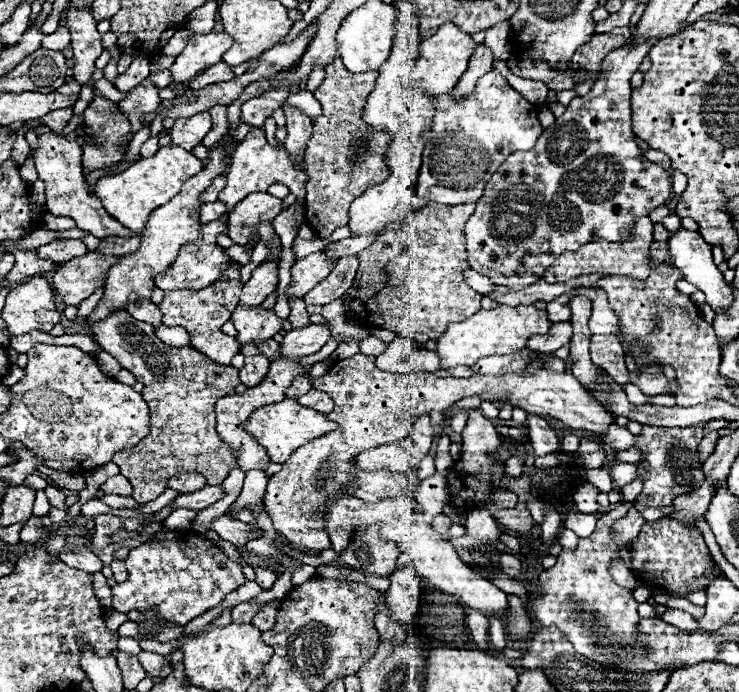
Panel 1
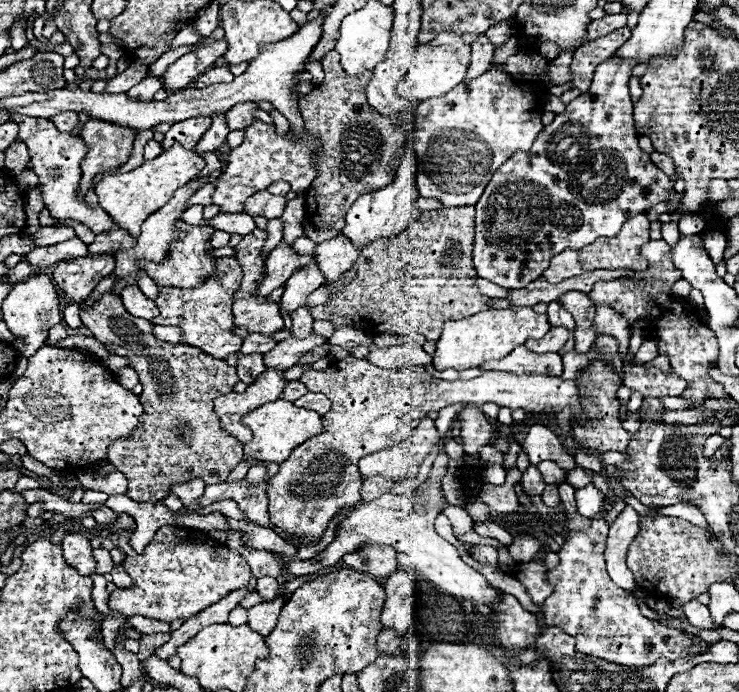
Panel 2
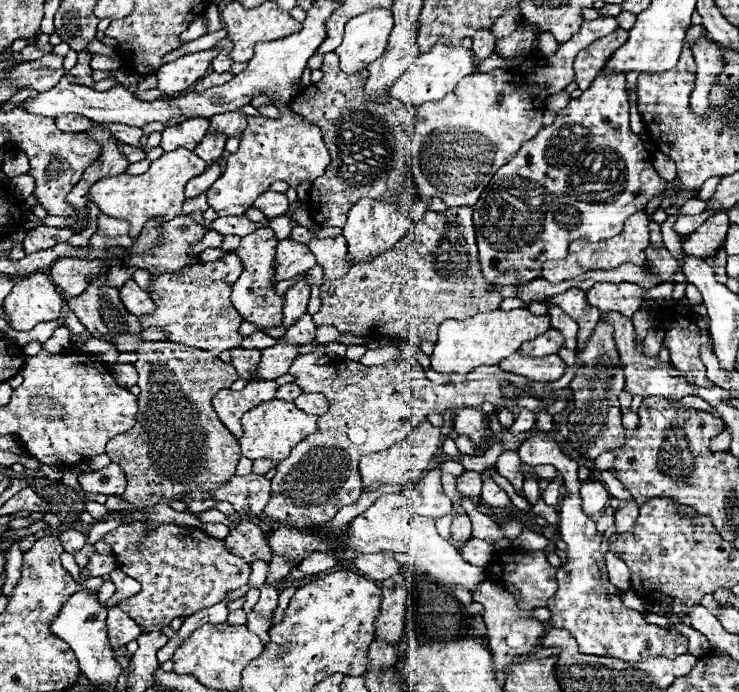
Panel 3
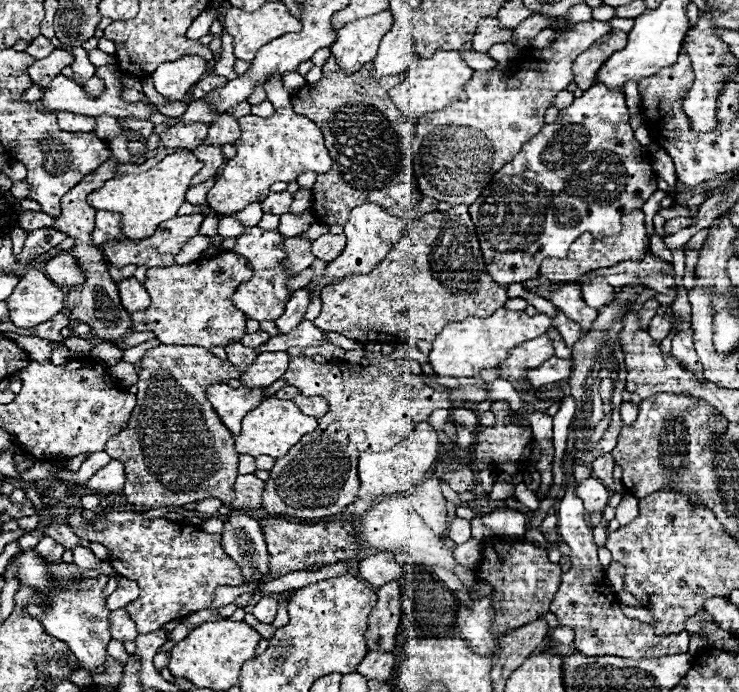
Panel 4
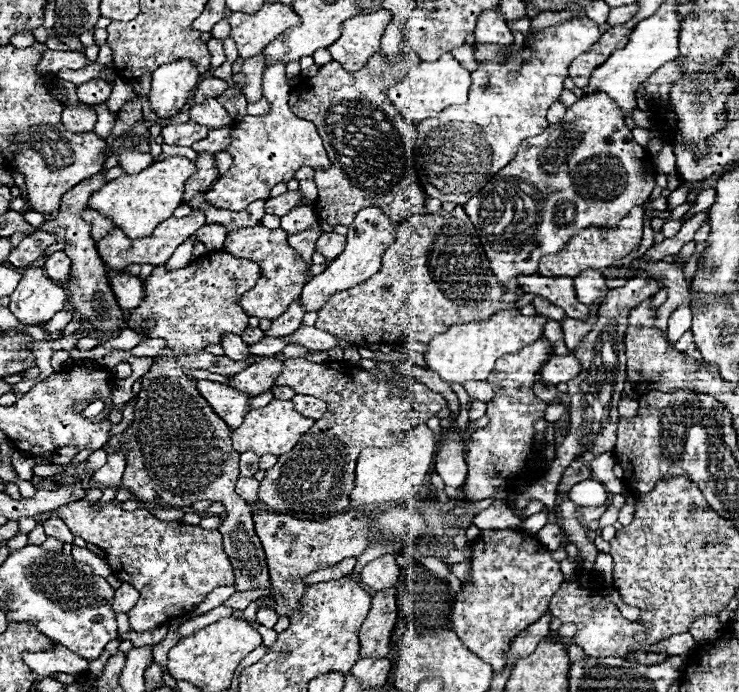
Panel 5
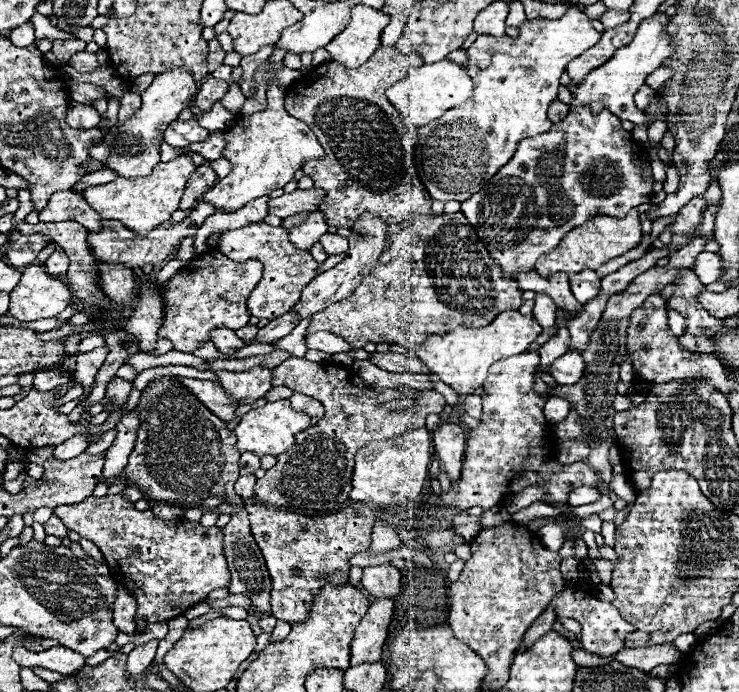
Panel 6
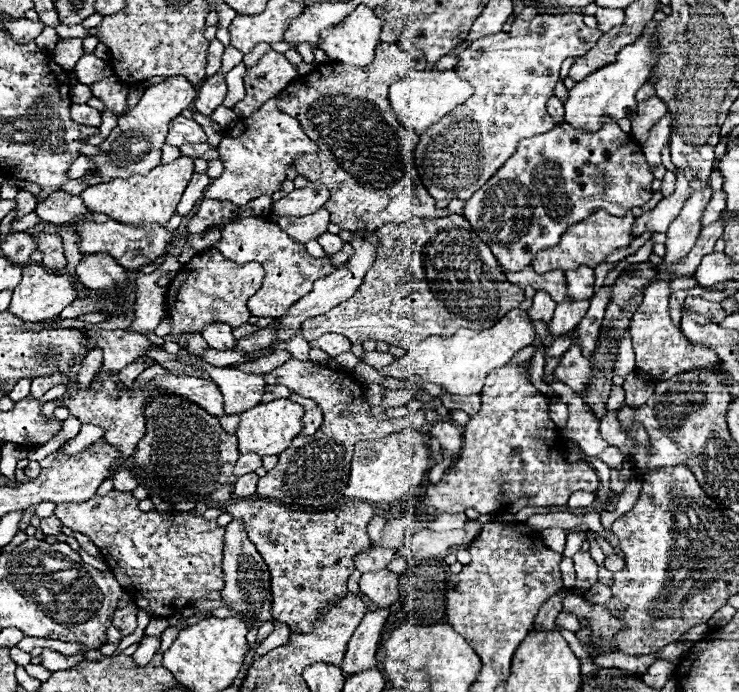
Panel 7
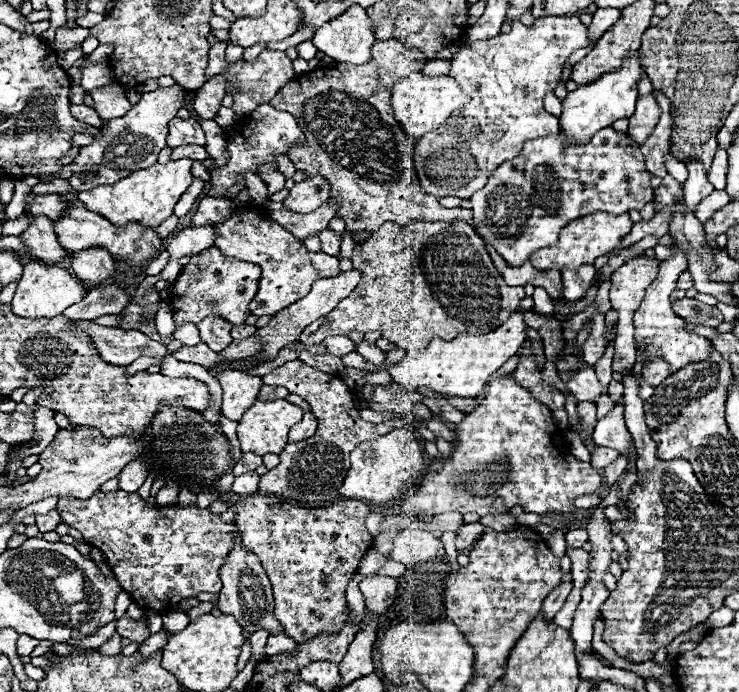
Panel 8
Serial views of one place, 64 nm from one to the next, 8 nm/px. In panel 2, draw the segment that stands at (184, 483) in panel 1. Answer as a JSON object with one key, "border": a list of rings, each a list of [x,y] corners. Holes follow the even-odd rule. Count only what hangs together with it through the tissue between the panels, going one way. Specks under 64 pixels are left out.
{"border":[[[194,480],[192,484],[178,484],[172,488],[172,494],[176,494],[182,504],[190,510],[198,510],[200,508],[200,496],[202,496],[202,490],[204,490],[204,482],[202,480]]]}

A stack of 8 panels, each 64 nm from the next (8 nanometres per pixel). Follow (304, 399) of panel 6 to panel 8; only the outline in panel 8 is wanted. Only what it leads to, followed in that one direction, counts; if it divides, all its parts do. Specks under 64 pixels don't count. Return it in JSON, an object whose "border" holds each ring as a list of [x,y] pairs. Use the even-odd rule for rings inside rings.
{"border":[[[306,412],[304,418],[300,420],[298,426],[292,426],[292,432],[288,434],[288,444],[292,442],[298,442],[298,440],[304,440],[304,438],[310,438],[314,432],[316,432],[316,416],[312,412]]]}

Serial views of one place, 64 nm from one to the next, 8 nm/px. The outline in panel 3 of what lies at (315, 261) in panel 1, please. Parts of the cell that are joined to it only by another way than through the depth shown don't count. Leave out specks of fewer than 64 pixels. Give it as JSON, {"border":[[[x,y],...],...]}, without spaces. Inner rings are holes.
{"border":[[[306,278],[300,280],[294,288],[290,288],[284,296],[286,296],[286,300],[284,300],[282,326],[288,328],[288,326],[292,326],[294,318],[300,318],[300,314],[306,312],[308,298],[310,298],[310,288],[308,288],[308,284],[306,284]]]}

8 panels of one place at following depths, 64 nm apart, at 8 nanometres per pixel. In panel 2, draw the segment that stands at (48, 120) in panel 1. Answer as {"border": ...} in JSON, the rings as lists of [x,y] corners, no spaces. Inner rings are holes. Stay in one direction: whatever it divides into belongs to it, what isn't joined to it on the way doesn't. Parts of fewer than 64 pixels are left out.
{"border":[[[64,112],[64,114],[52,116],[52,122],[56,124],[56,128],[58,128],[60,132],[72,132],[72,130],[78,126],[80,118],[78,118],[76,112]]]}

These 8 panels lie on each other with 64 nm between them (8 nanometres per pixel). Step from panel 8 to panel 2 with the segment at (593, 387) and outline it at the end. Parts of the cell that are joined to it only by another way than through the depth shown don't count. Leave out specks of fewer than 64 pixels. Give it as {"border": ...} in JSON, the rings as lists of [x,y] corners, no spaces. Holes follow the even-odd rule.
{"border":[[[518,346],[512,350],[512,354],[484,362],[480,366],[482,370],[502,370],[512,374],[548,374],[548,376],[560,376],[562,374],[562,358],[560,354],[532,354],[530,350],[524,350],[524,346]]]}

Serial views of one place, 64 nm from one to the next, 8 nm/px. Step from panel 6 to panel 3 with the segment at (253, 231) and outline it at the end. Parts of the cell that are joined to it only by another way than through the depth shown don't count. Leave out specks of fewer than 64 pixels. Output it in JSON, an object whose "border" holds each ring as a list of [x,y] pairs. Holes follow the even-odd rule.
{"border":[[[260,228],[250,234],[246,234],[240,240],[240,246],[234,250],[242,264],[244,272],[232,286],[232,304],[234,308],[242,314],[246,322],[258,324],[258,328],[268,328],[268,326],[280,326],[282,324],[282,306],[284,306],[284,296],[276,292],[276,282],[272,282],[272,272],[276,266],[276,246],[278,238],[274,236],[272,228]]]}

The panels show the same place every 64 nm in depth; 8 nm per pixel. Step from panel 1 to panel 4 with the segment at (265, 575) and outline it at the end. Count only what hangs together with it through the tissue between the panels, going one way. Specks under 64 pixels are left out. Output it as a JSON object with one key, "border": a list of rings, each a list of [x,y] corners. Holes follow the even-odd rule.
{"border":[[[262,596],[262,600],[254,606],[252,614],[256,616],[256,620],[264,624],[272,624],[276,618],[276,608],[278,608],[278,600],[274,600],[272,596]]]}

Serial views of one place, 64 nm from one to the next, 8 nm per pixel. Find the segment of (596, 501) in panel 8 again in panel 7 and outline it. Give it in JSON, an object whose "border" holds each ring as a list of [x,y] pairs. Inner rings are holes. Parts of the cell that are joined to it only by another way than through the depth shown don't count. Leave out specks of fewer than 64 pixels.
{"border":[[[576,492],[570,496],[568,508],[588,508],[596,500],[595,492]]]}

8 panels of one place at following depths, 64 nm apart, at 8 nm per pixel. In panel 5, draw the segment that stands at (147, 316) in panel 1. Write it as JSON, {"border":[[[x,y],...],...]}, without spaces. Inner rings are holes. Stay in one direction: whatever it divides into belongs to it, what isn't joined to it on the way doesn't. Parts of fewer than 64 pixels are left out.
{"border":[[[108,270],[106,276],[108,276],[108,284],[110,284],[120,308],[134,310],[134,308],[138,308],[142,304],[144,288],[142,288],[142,282],[136,276],[132,276],[132,274],[124,272],[124,270],[118,270],[118,272]]]}

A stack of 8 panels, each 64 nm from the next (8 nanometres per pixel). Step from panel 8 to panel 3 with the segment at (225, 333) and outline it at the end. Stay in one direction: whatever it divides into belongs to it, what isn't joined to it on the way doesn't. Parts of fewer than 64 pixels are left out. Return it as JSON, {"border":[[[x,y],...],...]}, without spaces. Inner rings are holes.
{"border":[[[236,348],[236,350],[230,350],[230,352],[232,352],[232,366],[238,370],[240,378],[250,380],[252,374],[256,372],[258,362],[260,362],[260,350]]]}

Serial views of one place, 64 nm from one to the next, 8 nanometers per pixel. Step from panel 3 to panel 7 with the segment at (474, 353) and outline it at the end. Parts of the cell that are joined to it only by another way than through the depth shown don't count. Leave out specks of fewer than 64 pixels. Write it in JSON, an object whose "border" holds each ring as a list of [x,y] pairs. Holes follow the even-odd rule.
{"border":[[[516,308],[516,310],[510,310],[496,326],[482,332],[460,328],[450,338],[430,336],[414,348],[414,354],[406,354],[404,358],[392,362],[390,366],[380,368],[378,372],[382,372],[382,376],[392,376],[402,382],[422,380],[422,382],[438,384],[450,394],[460,394],[460,396],[480,394],[484,388],[486,376],[492,370],[496,370],[496,366],[504,366],[518,350],[522,350],[524,346],[530,346],[534,338],[536,338],[536,332],[532,322],[528,320],[528,314]]]}

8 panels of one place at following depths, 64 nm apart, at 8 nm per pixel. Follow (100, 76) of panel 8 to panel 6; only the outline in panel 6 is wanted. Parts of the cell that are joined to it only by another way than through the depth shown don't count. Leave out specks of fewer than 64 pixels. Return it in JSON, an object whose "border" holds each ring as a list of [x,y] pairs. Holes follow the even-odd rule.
{"border":[[[78,52],[78,54],[72,58],[70,66],[72,66],[74,70],[78,70],[80,74],[88,74],[88,72],[94,72],[94,70],[100,66],[100,62],[98,62],[96,54],[90,54],[90,52]]]}

